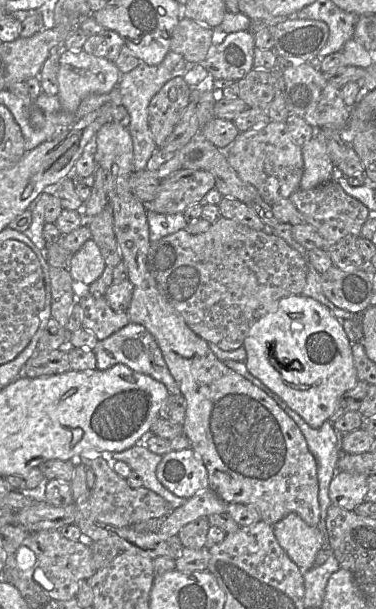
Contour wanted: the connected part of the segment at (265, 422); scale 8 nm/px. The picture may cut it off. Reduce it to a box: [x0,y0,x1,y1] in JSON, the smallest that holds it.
[95,122,320,527]

